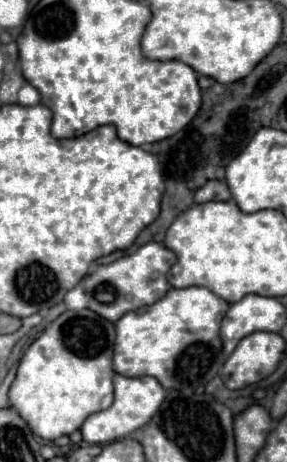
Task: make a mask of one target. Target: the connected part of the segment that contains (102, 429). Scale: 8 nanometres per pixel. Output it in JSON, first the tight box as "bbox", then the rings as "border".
{"bbox":[80,375,164,445],"border":[[[114,375],[114,403],[108,409],[98,411],[96,415],[90,415],[84,421],[84,425],[80,427],[82,437],[86,443],[98,443],[98,445],[124,439],[132,431],[144,427],[152,419],[152,415],[160,409],[162,401],[164,401],[164,389],[154,377],[130,379],[124,375]]]}

